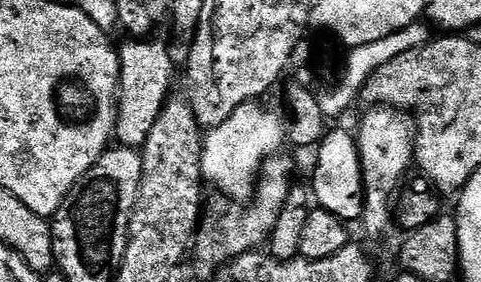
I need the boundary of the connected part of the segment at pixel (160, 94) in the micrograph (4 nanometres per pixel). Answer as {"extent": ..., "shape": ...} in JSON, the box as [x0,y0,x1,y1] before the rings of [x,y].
{"extent":[116,40,176,147],"shape":[[[126,40],[118,51],[120,60],[120,80],[118,81],[118,124],[116,138],[123,146],[142,147],[146,143],[156,116],[171,97],[170,81],[174,78],[176,63],[170,57],[167,43],[150,42],[154,40]]]}

